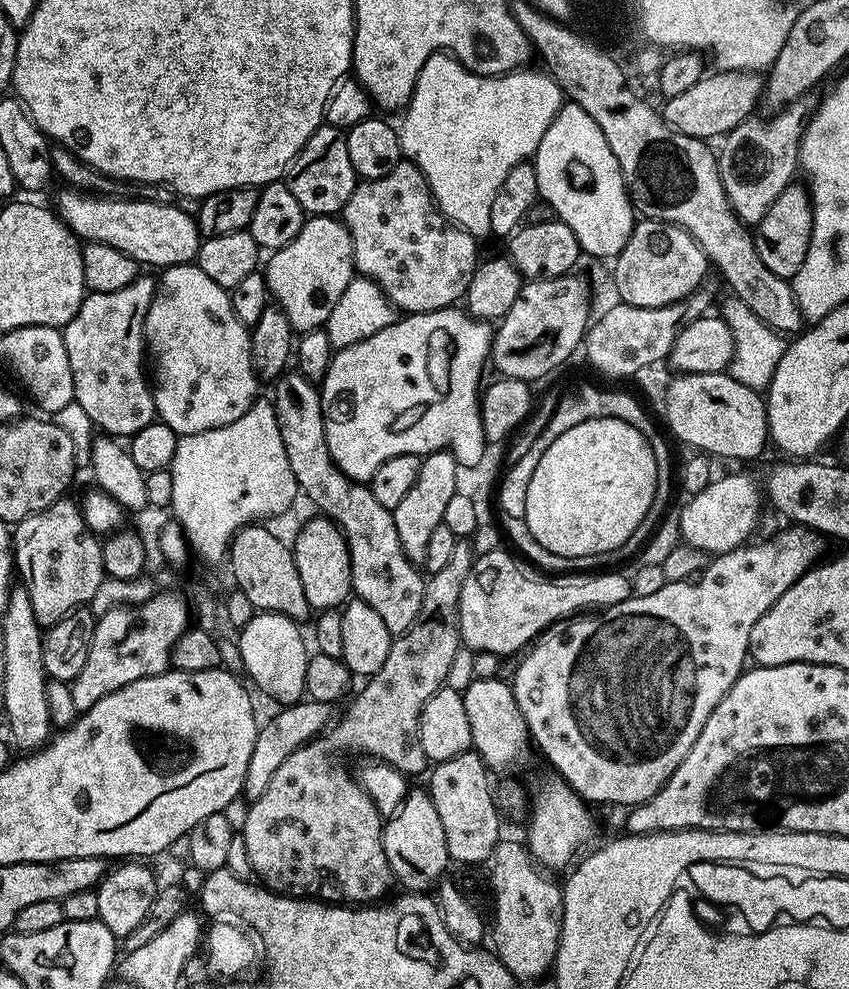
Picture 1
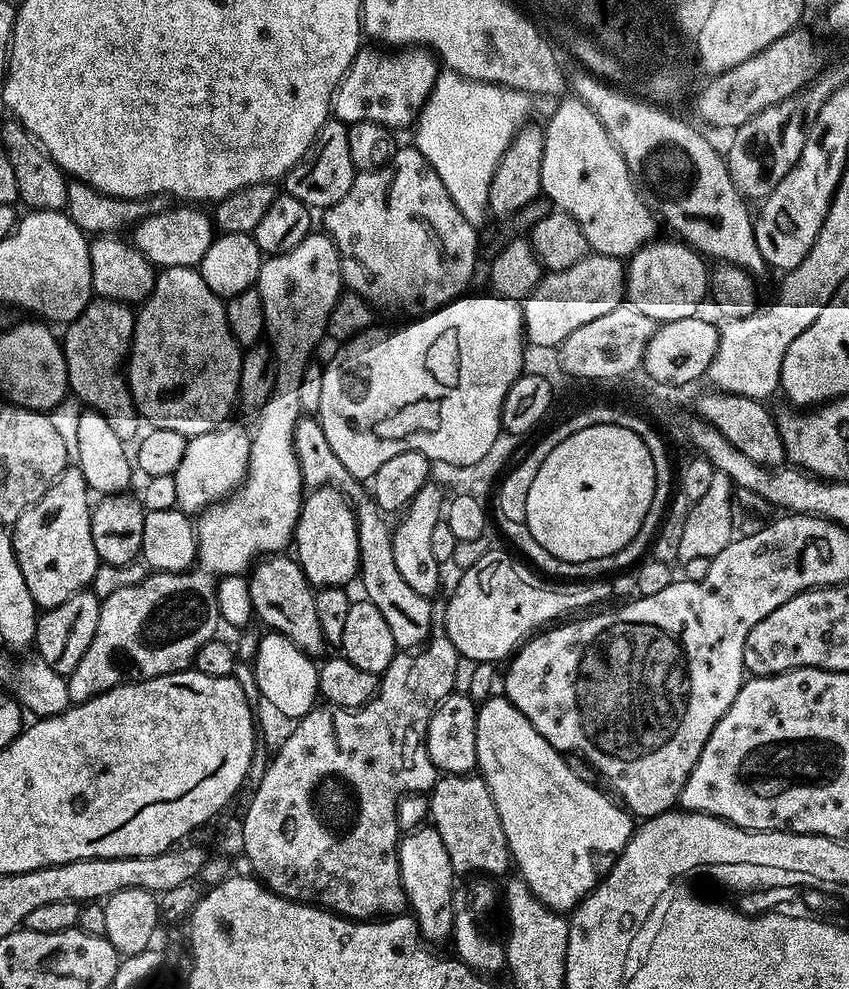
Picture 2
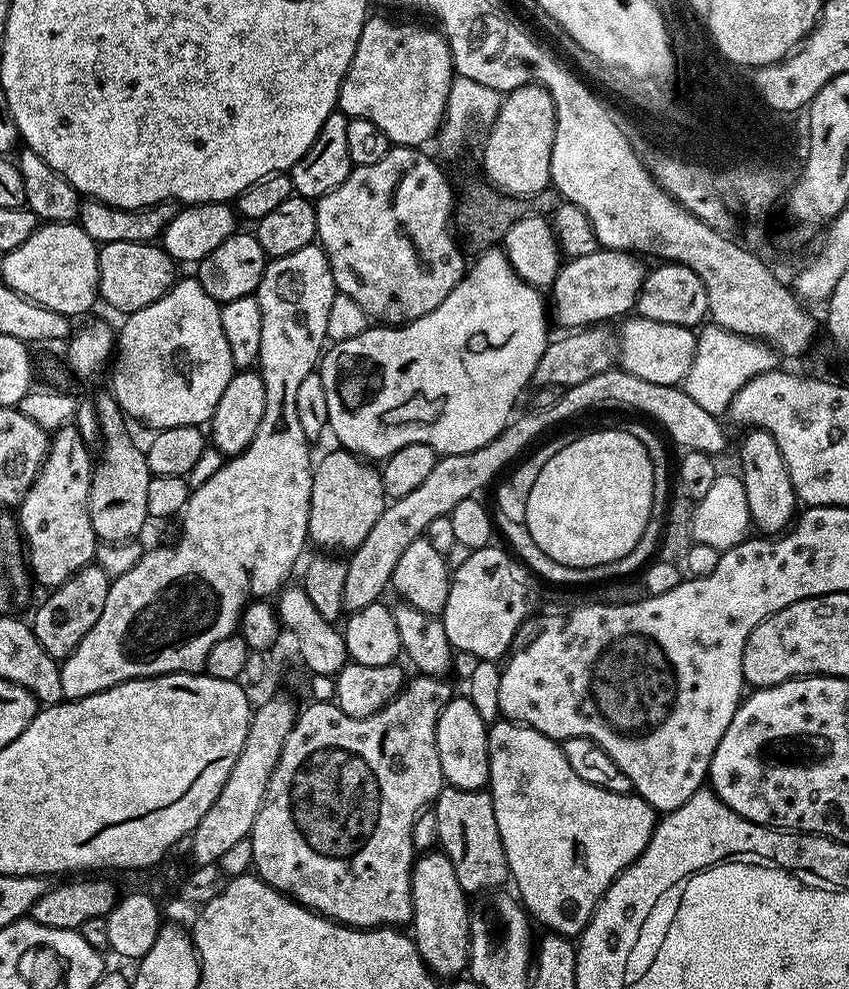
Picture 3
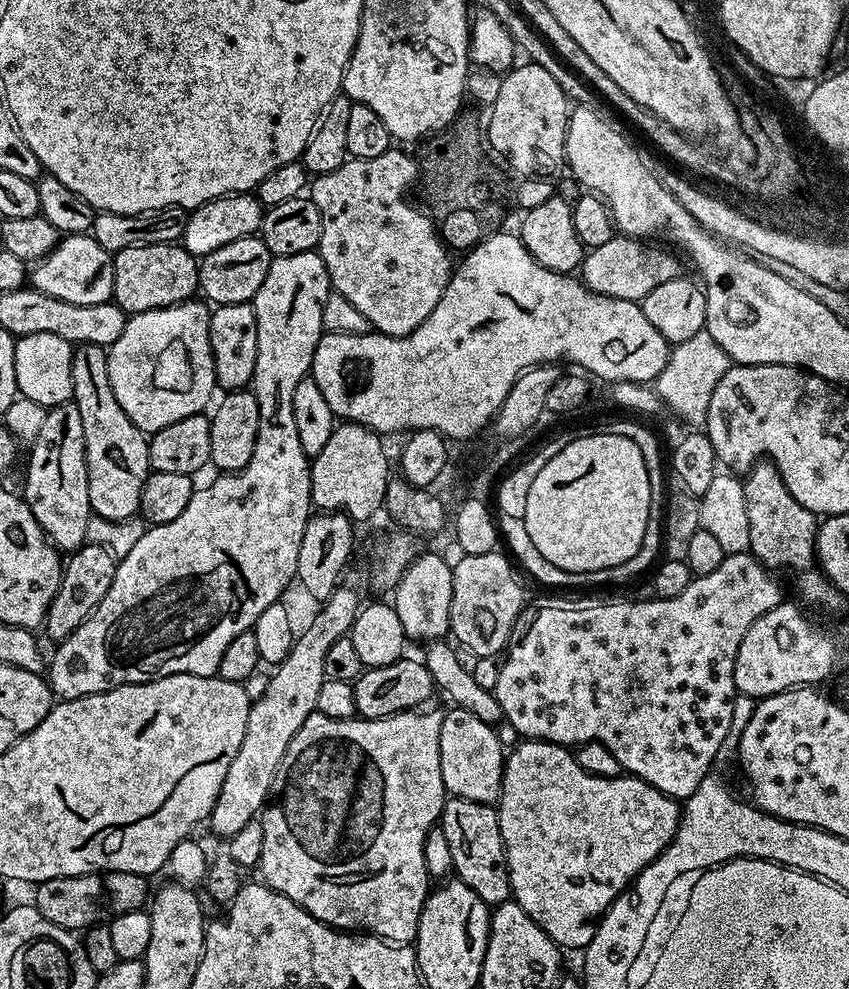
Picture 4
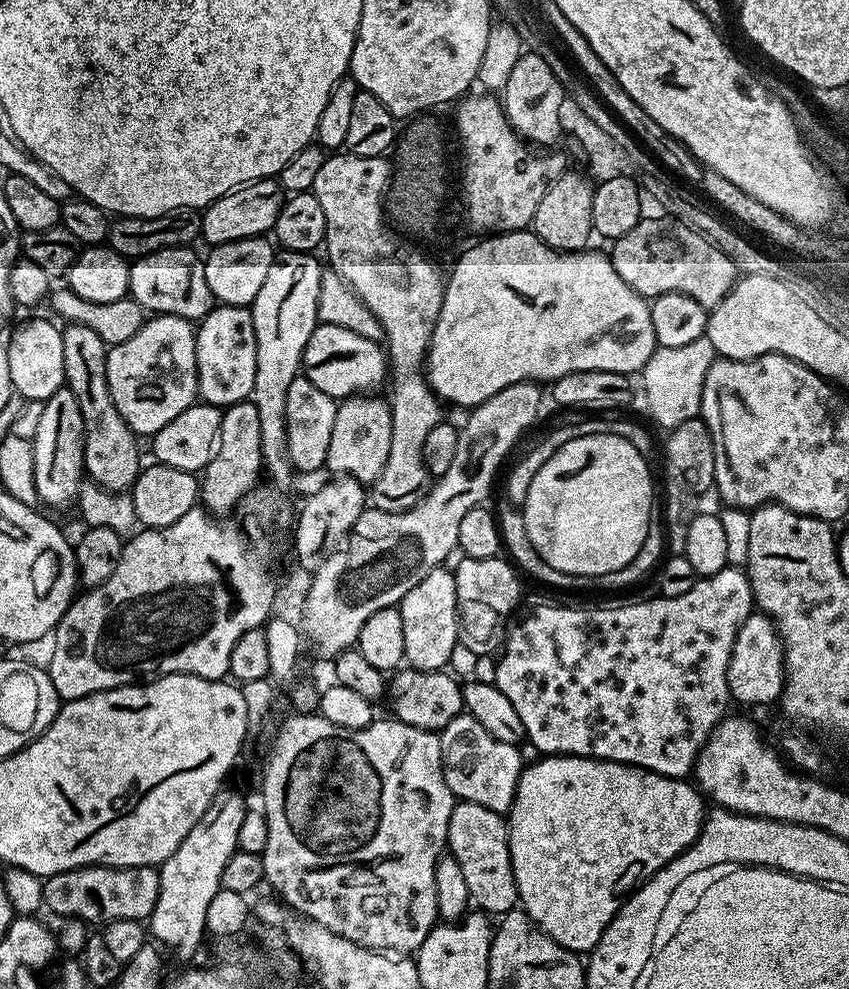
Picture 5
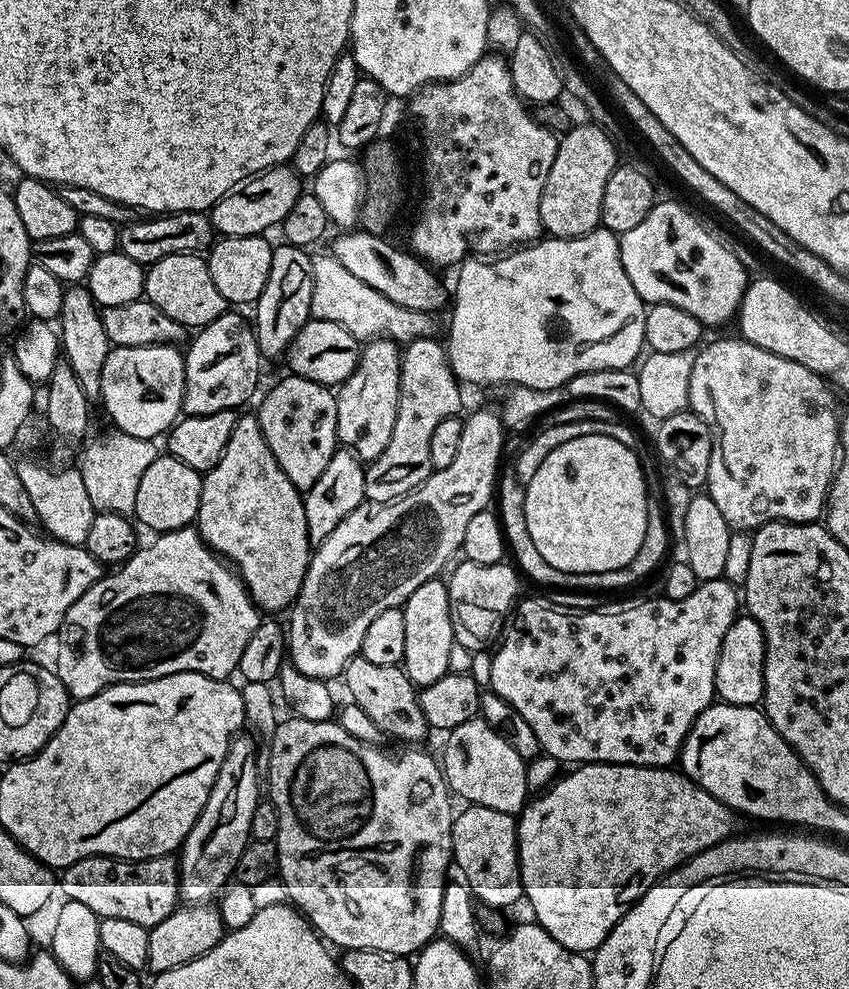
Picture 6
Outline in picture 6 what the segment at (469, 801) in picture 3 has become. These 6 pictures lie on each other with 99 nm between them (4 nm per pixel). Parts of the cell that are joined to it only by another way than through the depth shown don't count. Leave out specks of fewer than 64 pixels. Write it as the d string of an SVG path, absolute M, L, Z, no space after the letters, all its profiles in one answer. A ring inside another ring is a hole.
M481 804L465 807L465 812L452 821L452 858L455 867L460 867L463 883L472 889L473 897L488 908L508 908L521 903L524 887L520 881L520 851L516 841L517 817L511 812L490 810Z

